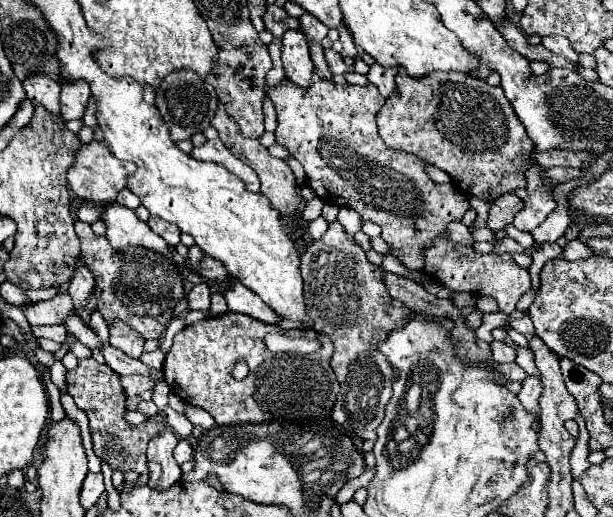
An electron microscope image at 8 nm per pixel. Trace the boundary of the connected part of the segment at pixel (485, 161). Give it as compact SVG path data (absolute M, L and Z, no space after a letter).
M399 69L397 93L377 113L377 125L381 139L389 147L415 153L425 163L433 163L451 177L461 193L485 203L495 203L501 195L525 187L525 171L531 165L549 169L593 163L587 151L549 149L535 153L533 141L527 137L503 89L491 87L479 77L463 77L461 73L431 73L431 77L415 81Z

